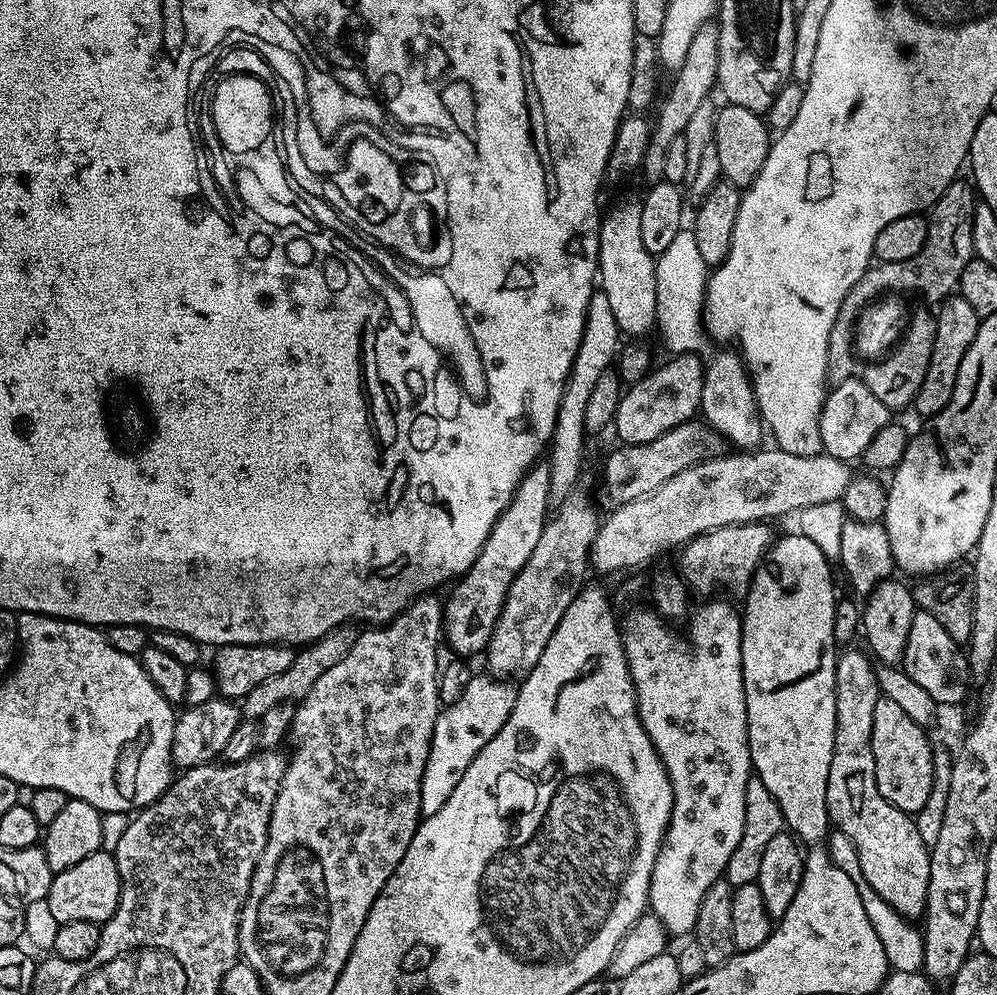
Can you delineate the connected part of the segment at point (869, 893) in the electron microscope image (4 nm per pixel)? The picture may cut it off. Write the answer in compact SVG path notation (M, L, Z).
M839 830L833 831L826 841L828 856L836 863L838 870L842 870L846 874L850 874L850 878L858 886L858 898L862 898L862 906L866 906L866 918L870 918L870 922L874 926L874 934L878 934L878 942L882 942L882 950L886 950L886 958L888 966L894 972L919 972L924 966L924 934L919 927L916 928L911 919L902 914L898 914L898 910L894 910L894 906L890 906L890 902L886 902L874 892L874 886L870 886L870 882L866 882L866 878L862 876L862 866L858 864L858 850L854 846L854 842L850 842L850 838L846 838L846 834L842 834Z

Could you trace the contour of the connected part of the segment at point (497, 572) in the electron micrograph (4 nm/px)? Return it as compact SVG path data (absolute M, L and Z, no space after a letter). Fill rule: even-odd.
M537 462L518 482L512 495L510 506L502 510L502 514L494 522L490 530L490 538L482 546L478 558L474 558L474 566L466 570L451 585L452 593L444 605L443 639L453 648L460 658L473 658L485 651L494 634L494 626L502 614L502 606L506 602L506 594L510 594L510 586L514 578L518 578L518 570L526 566L534 546L542 539L542 530L548 525L550 507L553 503L550 494L550 470L547 463Z

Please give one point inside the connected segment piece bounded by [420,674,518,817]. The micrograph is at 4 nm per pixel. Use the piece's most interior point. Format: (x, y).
(462, 728)

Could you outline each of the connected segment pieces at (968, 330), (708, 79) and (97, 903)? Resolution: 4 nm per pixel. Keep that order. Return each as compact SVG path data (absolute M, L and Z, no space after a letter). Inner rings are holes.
M959 294L949 295L948 299L935 309L936 333L934 334L934 350L930 354L930 366L926 366L926 378L922 378L922 386L914 401L914 409L920 416L935 418L950 402L954 394L954 386L958 382L958 366L962 366L962 358L966 358L966 350L970 350L970 342L974 342L974 334L978 334L981 317Z
M715 23L704 24L694 34L694 42L690 42L690 51L686 54L686 62L682 62L680 68L675 69L672 85L668 88L668 94L659 101L660 110L654 116L652 133L648 149L644 155L642 173L644 172L645 185L651 186L660 183L664 179L666 170L666 150L674 143L674 138L684 135L686 126L690 123L690 118L698 110L698 106L709 103L708 96L717 87L718 78L718 34L719 27Z
M103 850L82 858L78 866L62 870L52 877L52 885L46 897L48 912L57 925L66 922L94 922L103 926L114 914L120 901L120 875L113 853Z

